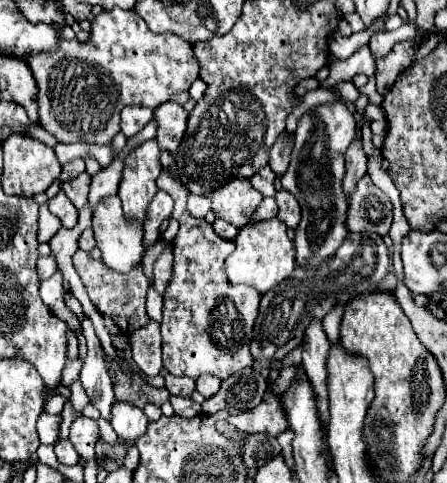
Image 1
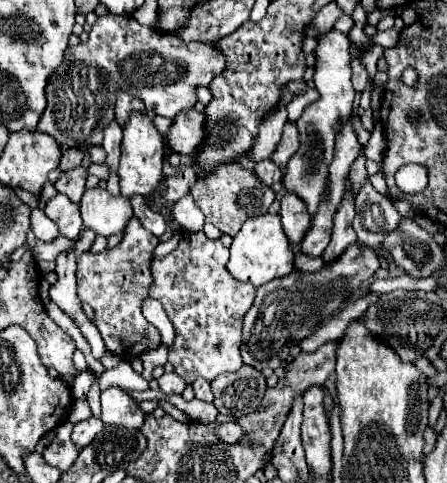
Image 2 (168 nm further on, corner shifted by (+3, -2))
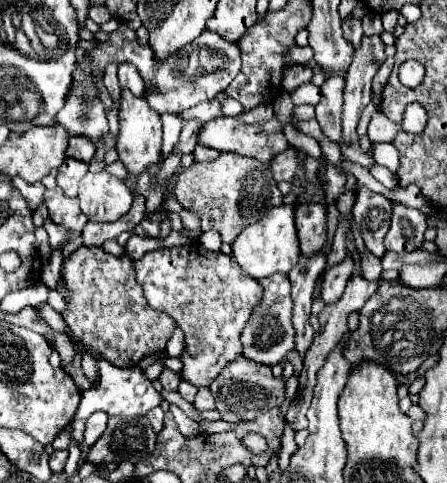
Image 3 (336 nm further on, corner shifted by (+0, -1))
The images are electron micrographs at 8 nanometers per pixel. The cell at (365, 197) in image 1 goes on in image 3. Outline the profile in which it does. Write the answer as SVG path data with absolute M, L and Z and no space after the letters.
M359 188L359 194L353 206L353 218L361 230L367 250L375 256L385 254L383 238L389 230L391 210L393 210L393 202L387 200L383 194L375 194L369 188Z

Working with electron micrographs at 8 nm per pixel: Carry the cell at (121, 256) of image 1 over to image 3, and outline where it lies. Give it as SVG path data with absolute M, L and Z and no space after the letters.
M87 172L79 182L79 202L91 222L115 222L129 212L133 192L107 172Z

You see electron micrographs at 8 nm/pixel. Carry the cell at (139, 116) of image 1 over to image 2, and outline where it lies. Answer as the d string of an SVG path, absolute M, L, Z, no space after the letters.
M118 91L116 93L116 117L118 117L118 121L126 123L126 119L130 117L130 111L146 113L142 101L138 101L134 95L130 95L126 91Z

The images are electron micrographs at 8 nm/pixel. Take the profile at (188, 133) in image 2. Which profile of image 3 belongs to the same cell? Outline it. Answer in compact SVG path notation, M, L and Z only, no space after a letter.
M283 92L279 96L279 110L275 112L275 116L269 122L265 122L265 124L245 124L245 122L239 122L237 118L231 118L231 116L219 116L219 118L209 120L201 126L199 136L197 136L197 144L205 146L205 148L215 148L215 150L221 150L221 152L237 152L237 154L243 154L243 156L253 156L253 158L261 160L263 164L267 164L273 154L279 154L279 152L289 148L289 142L285 138L283 128L291 122L291 112L293 112L291 96L287 92Z

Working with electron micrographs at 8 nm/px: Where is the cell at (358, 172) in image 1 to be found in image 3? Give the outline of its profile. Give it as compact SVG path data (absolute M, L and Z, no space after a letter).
M347 252L347 256L343 258L343 262L335 264L333 268L329 268L323 274L323 290L321 290L321 298L325 300L325 304L333 304L341 298L349 278L353 274L353 254Z

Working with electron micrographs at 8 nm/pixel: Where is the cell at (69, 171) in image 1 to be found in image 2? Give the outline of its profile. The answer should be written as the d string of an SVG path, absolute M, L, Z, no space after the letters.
M70 147L70 149L64 151L58 167L60 167L62 171L70 171L70 169L82 165L82 159L84 159L84 151L78 149L78 147Z

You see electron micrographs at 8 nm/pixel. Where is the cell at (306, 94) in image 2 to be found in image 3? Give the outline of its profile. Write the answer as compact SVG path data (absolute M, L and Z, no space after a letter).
M311 82L307 84L301 84L293 94L293 104L295 106L301 106L301 104L311 104L311 106L317 106L317 102L321 100L321 90L317 86L313 86Z

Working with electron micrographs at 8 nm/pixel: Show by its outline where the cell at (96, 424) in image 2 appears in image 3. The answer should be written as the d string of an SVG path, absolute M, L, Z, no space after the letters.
M91 414L87 418L87 424L85 424L85 444L87 446L93 446L93 442L97 442L97 438L103 434L107 426L107 414Z

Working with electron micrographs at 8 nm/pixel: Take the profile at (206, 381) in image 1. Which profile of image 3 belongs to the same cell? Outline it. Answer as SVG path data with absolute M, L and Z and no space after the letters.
M199 388L193 406L195 406L197 410L213 410L213 408L215 408L215 400L213 400L209 388Z

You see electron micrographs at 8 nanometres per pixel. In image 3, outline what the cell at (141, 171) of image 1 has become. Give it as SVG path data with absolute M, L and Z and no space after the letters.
M129 90L121 94L121 112L119 112L119 138L117 138L117 152L119 160L125 164L129 176L143 174L149 166L155 166L161 160L161 116L149 108L145 98L133 96Z

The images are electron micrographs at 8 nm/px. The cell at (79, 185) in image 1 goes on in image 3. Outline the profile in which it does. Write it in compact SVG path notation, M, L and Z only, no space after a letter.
M67 158L61 168L59 168L59 174L57 174L57 184L59 188L69 196L69 198L75 198L77 196L77 184L79 180L87 174L87 164L85 162L79 162L79 160L73 160L73 158Z

